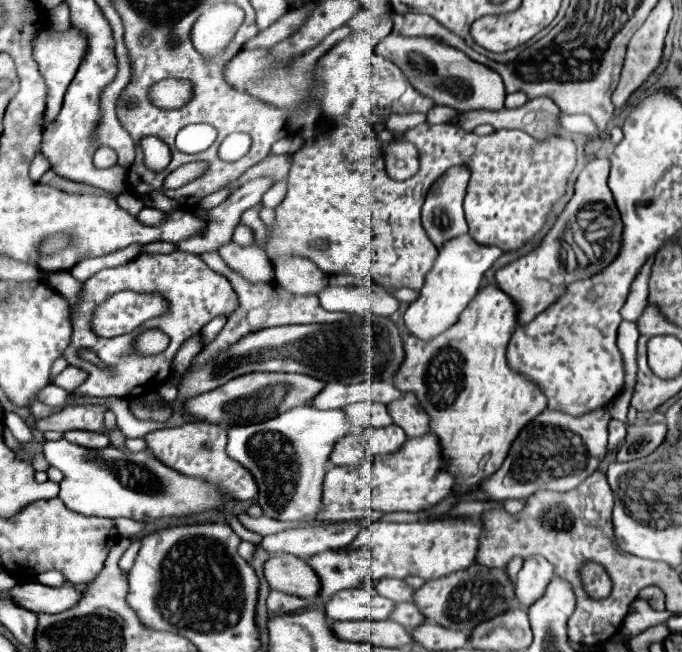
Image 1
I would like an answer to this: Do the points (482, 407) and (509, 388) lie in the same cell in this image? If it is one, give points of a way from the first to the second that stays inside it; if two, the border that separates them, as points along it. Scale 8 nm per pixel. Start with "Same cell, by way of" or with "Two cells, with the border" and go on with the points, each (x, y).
Same cell, by way of (484, 397), (508, 387)

